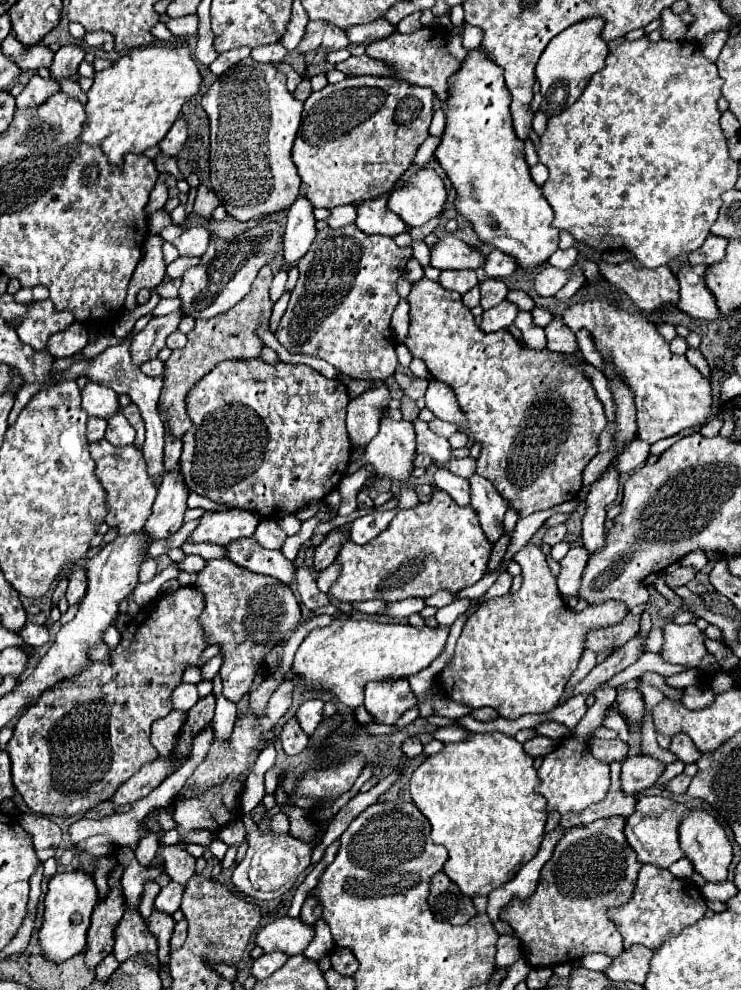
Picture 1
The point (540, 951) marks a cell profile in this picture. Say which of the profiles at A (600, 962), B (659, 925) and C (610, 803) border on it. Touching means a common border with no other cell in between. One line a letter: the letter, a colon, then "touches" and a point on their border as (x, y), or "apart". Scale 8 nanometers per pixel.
A: touches (596, 952)
B: touches (621, 905)
C: touches (597, 819)

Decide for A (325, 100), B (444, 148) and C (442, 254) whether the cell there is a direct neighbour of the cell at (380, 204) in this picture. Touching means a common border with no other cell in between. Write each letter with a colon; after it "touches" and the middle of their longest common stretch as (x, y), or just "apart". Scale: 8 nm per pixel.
A: touches (372, 199)
B: apart
C: apart

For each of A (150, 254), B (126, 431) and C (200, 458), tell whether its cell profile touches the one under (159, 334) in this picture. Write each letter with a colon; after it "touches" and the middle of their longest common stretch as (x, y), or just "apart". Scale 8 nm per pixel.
A: apart
B: apart
C: apart

